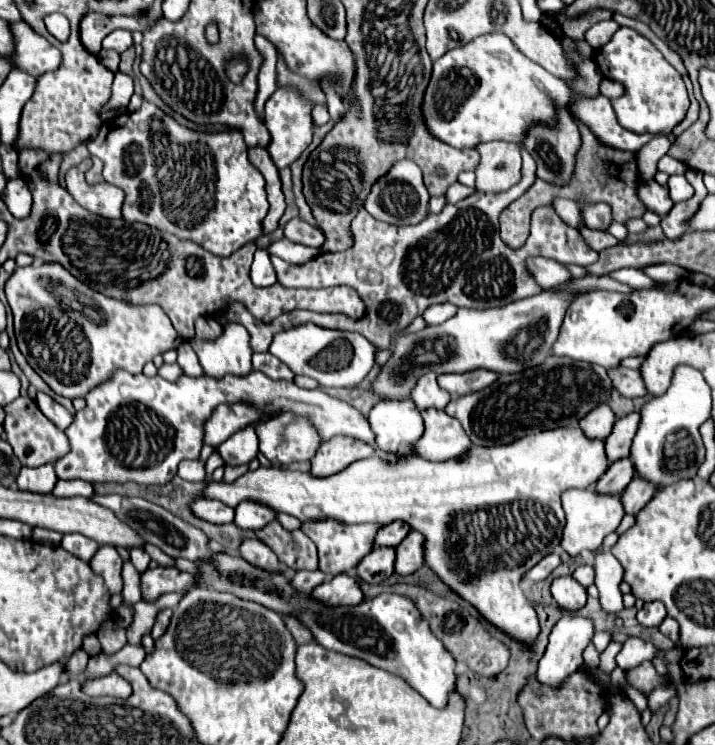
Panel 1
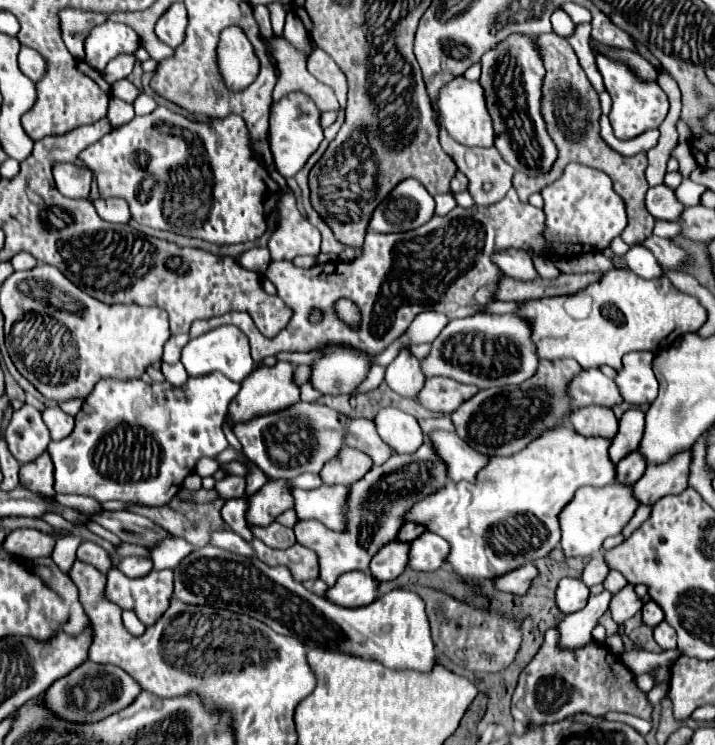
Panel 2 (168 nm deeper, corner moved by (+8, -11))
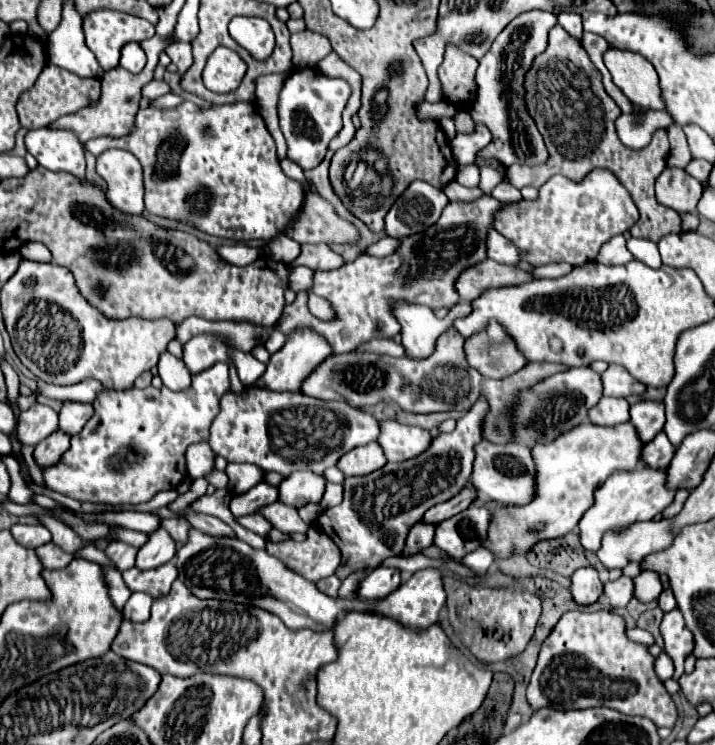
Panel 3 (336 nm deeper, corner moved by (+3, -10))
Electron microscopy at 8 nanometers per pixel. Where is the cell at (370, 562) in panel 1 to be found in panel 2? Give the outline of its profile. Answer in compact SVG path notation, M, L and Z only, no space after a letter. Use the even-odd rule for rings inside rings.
M392 541L384 545L372 559L370 571L376 577L376 581L392 581L396 579L408 565L408 545L410 543L400 543Z

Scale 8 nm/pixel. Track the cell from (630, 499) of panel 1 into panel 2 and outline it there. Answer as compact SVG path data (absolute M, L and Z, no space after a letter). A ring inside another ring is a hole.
M682 451L674 455L668 463L660 463L660 467L648 467L644 477L634 483L634 493L640 503L654 505L658 499L680 493L688 489L692 451Z

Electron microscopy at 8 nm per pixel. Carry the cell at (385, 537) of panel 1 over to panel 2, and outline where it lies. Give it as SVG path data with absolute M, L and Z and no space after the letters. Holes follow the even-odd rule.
M404 523L400 533L398 533L398 541L406 541L410 543L412 539L420 537L424 533L424 527L420 527L420 523Z

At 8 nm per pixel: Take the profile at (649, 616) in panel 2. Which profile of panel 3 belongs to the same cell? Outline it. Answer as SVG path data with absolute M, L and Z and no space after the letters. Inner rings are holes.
M669 588L661 592L661 596L657 598L657 602L659 602L659 608L661 608L663 612L671 612L671 610L675 610L675 608L677 608L675 598L673 598L673 592L671 592Z

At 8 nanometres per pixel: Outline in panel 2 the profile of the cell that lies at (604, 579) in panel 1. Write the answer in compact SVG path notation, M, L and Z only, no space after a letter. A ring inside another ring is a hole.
M610 571L608 577L606 577L606 581L604 581L604 589L612 591L612 593L618 593L626 583L628 581L626 581L626 577L620 571Z

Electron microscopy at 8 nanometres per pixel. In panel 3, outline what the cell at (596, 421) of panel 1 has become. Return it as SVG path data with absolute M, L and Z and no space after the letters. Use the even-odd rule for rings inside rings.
M603 396L597 406L589 410L589 420L597 426L617 426L629 422L629 402L623 398Z

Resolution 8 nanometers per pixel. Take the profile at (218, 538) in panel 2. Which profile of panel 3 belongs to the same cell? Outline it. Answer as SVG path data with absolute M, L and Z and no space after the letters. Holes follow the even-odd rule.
M189 512L187 514L187 520L193 524L193 528L209 534L209 536L217 536L217 538L235 538L235 532L219 518L215 516L205 516L205 514L195 514L195 512Z

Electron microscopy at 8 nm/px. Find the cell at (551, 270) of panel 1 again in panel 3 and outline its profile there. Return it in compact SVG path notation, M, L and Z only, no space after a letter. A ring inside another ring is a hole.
M495 228L489 230L487 254L495 262L511 264L511 266L517 266L521 262L521 256L523 256L523 252L511 240L507 240L503 234L499 234Z

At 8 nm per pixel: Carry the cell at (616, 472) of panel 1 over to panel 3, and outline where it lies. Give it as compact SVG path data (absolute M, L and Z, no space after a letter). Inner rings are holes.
M659 432L649 444L643 446L643 450L641 450L641 460L643 460L649 468L661 470L661 468L667 468L667 466L669 466L673 452L675 452L675 448L669 446L669 440L665 438L665 434Z

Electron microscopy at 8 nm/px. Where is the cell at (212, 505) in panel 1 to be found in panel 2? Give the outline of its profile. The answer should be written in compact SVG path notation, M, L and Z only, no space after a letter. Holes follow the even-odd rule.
M244 495L240 499L228 499L222 507L222 519L234 533L242 535L242 539L246 539L250 543L254 539L254 535L248 529L248 525L244 523L244 511L248 511L248 495Z

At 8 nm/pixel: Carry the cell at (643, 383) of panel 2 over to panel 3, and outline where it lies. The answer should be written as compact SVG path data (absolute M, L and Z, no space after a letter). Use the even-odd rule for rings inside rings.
M613 364L603 372L603 386L605 386L605 396L615 396L615 398L641 396L647 390L647 386L643 382L637 382L623 366L613 366Z

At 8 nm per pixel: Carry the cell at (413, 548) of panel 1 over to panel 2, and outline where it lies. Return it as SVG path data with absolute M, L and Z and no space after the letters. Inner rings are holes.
M426 531L410 543L410 561L408 567L414 571L436 571L446 563L448 541L440 535Z

